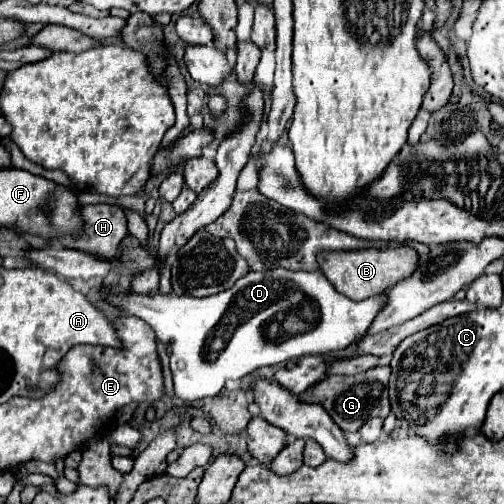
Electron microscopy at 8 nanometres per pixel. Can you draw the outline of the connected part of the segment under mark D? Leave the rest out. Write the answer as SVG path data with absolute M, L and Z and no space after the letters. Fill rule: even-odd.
M284 267L264 273L250 271L238 279L234 287L202 299L176 293L114 293L106 285L102 285L100 291L110 305L146 321L154 329L158 341L166 345L178 407L190 405L196 399L216 397L228 379L242 379L260 367L278 365L306 355L338 353L362 339L378 311L386 305L386 293L356 303L340 295L320 271L286 271ZM304 303L314 303L318 307L318 321L314 327L290 335L280 345L272 343L266 327L290 311L300 311Z

